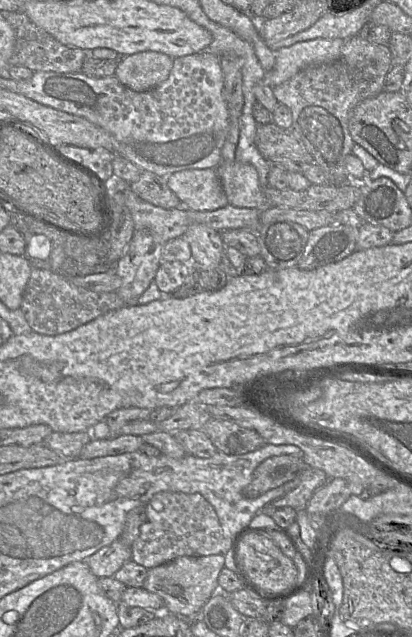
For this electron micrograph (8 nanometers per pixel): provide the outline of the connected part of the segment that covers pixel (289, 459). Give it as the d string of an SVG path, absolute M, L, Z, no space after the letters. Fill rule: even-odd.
M272 456L261 462L252 474L251 482L243 488L242 495L255 499L267 491L292 481L306 467L303 456Z

